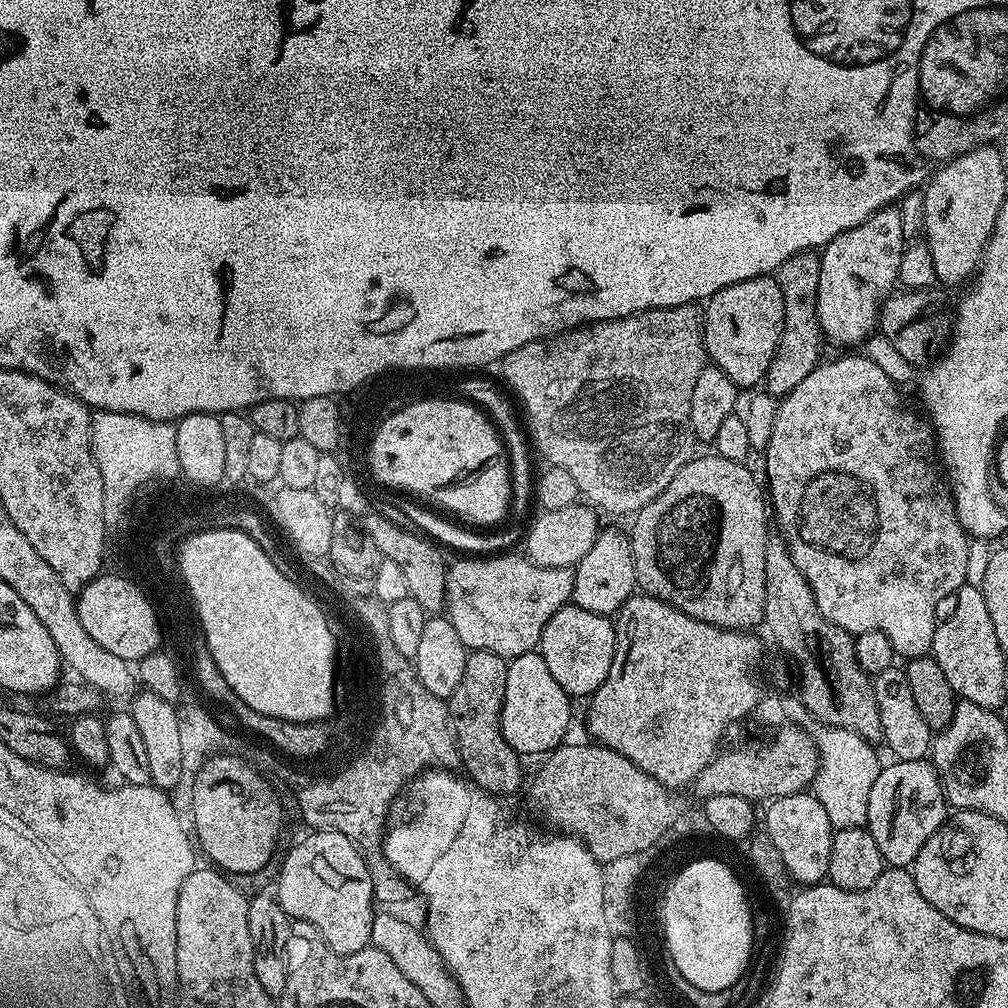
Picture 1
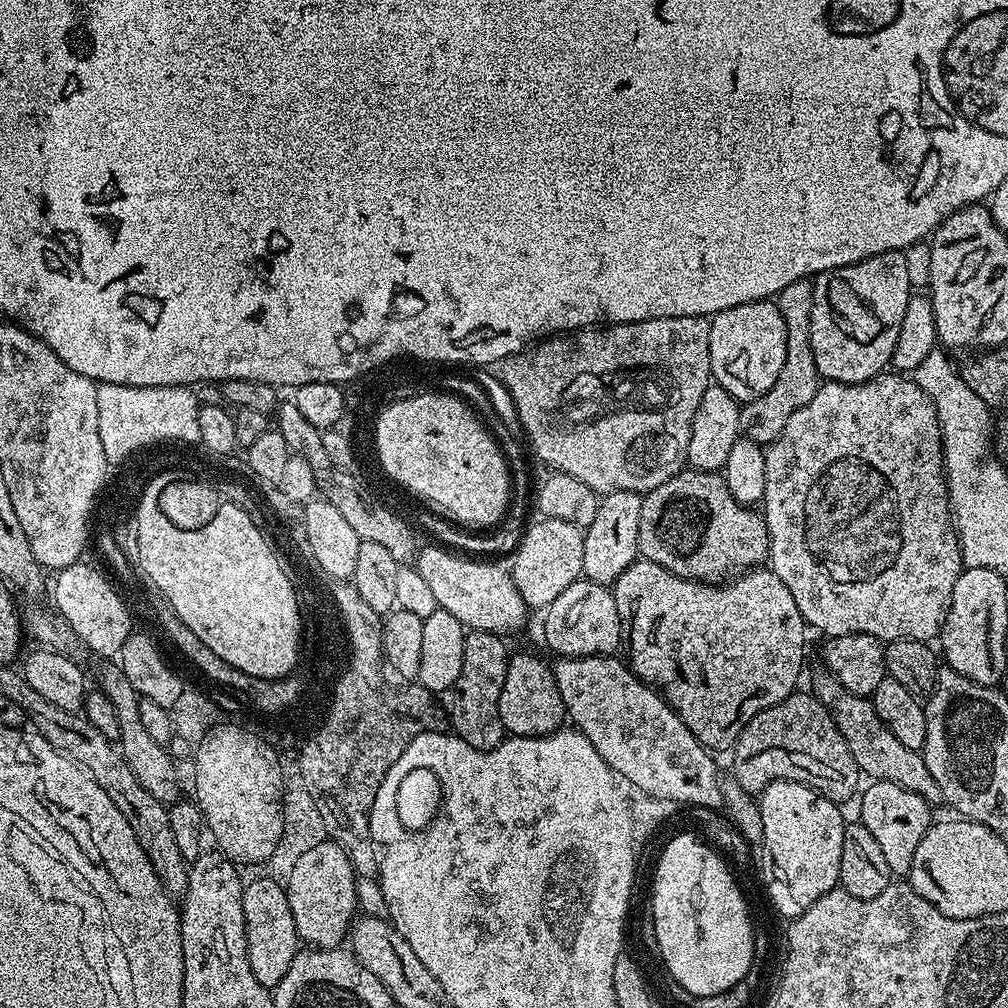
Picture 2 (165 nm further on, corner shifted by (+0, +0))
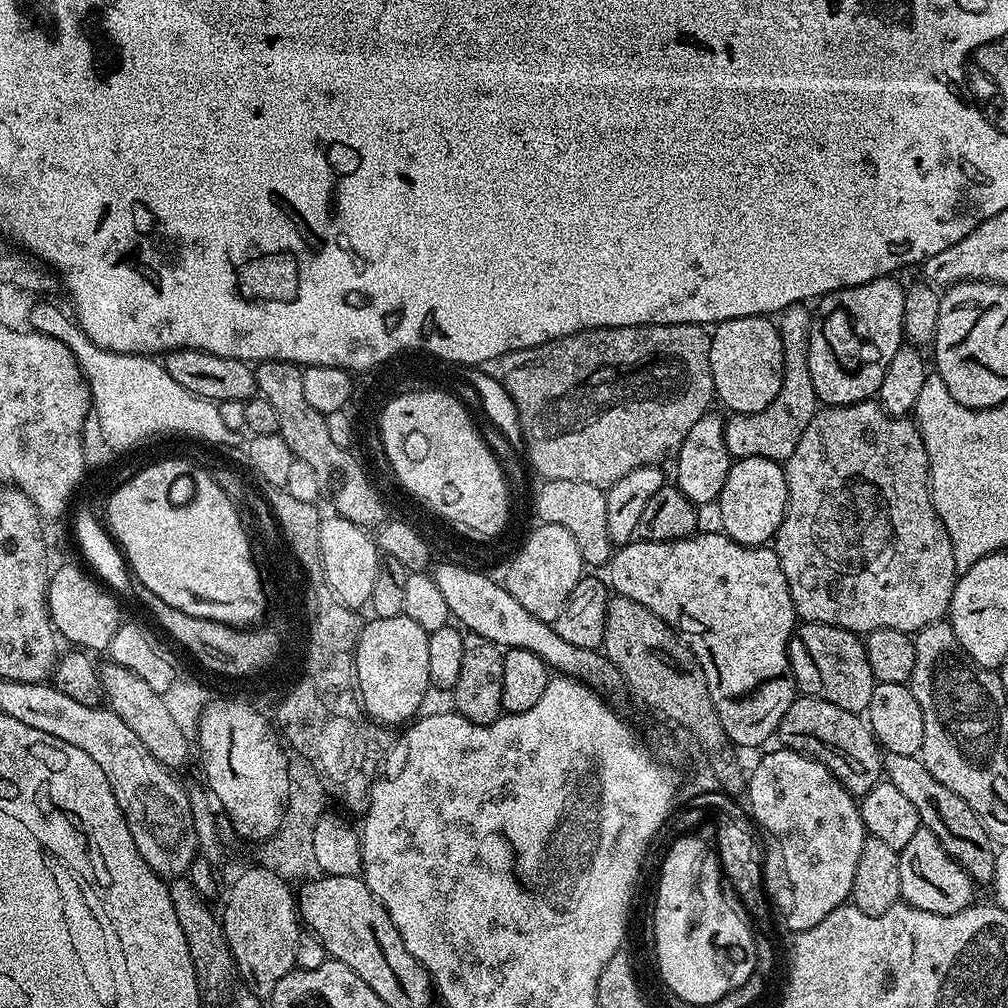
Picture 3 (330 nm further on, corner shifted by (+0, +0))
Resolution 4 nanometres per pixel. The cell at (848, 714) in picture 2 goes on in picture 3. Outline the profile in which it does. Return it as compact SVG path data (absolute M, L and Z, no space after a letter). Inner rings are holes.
M887 754L882 760L882 772L887 783L898 786L898 791L914 805L914 810L918 810L921 825L930 829L940 839L940 845L956 861L964 865L964 869L968 871L973 881L986 880L988 882L993 879L996 852L992 837L988 835L988 831L982 826L974 810L970 810L970 806L966 806L966 802L962 802L962 798L958 798L954 790L942 786L942 782L938 782L938 778L934 778L934 774L926 770L924 761L919 756Z

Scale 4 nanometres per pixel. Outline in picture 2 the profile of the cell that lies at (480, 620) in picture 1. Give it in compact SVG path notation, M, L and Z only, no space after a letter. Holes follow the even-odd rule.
M421 547L414 557L414 567L422 576L423 581L430 586L439 607L450 610L450 614L454 614L454 618L458 618L458 622L462 622L465 629L473 632L489 632L495 636L508 638L511 637L511 632L518 631L527 622L528 615L530 615L529 606L522 598L522 594L518 594L518 586L514 586L511 571L507 567L499 568L496 564L479 564L481 562L479 559L469 558L464 554L455 556L457 553L447 547L435 547Z

